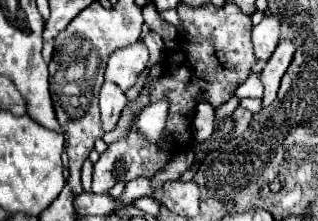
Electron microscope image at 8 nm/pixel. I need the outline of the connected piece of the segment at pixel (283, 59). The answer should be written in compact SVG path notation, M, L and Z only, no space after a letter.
M280 41L276 51L272 53L272 57L268 59L266 67L260 73L260 81L264 85L264 97L262 97L262 107L270 107L272 101L276 99L278 87L280 87L280 79L286 73L292 55L294 55L294 43L292 41Z

